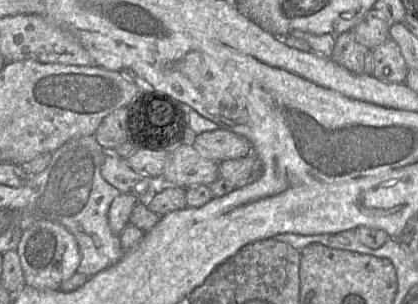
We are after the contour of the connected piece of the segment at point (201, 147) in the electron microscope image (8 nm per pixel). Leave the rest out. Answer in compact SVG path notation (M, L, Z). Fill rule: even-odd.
M223 128L198 134L194 147L218 163L252 152L252 146L245 137Z

